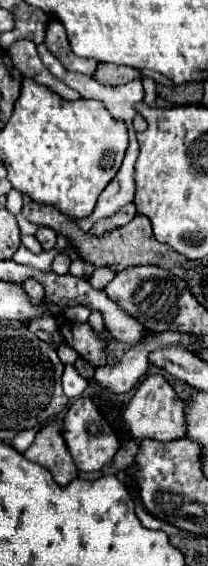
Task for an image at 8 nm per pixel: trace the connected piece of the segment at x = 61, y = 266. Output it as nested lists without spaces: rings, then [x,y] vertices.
[[[63,252],[53,260],[53,272],[57,272],[57,274],[67,274],[69,266],[71,266],[71,258]]]

